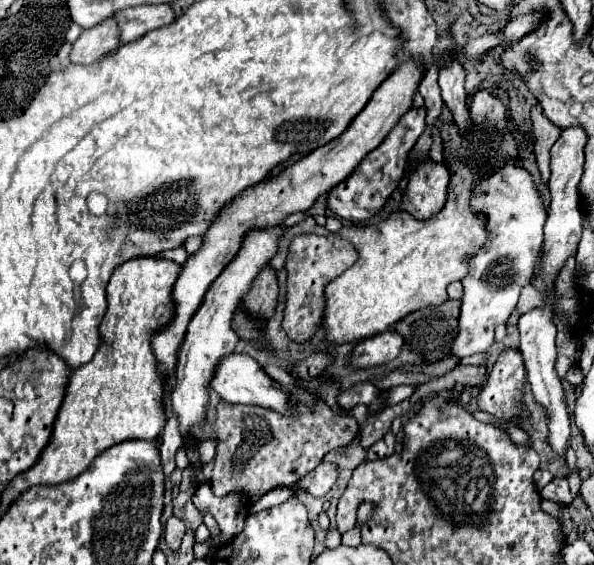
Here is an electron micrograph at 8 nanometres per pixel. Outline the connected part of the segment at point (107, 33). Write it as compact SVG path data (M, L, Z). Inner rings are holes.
M114 17L106 19L98 27L82 31L82 35L76 39L70 51L72 63L80 63L80 65L94 63L96 59L104 57L106 53L112 53L118 47L118 25L112 19Z

